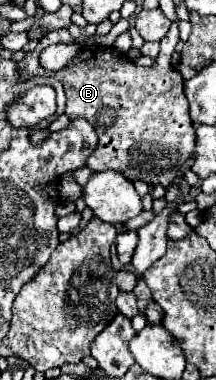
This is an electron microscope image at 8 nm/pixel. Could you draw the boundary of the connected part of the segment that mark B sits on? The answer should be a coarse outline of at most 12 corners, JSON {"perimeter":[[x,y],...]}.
{"perimeter":[[82,49],[66,69],[18,65],[64,83],[66,115],[98,133],[86,163],[168,187],[194,151],[184,79],[170,61],[152,67]]}

